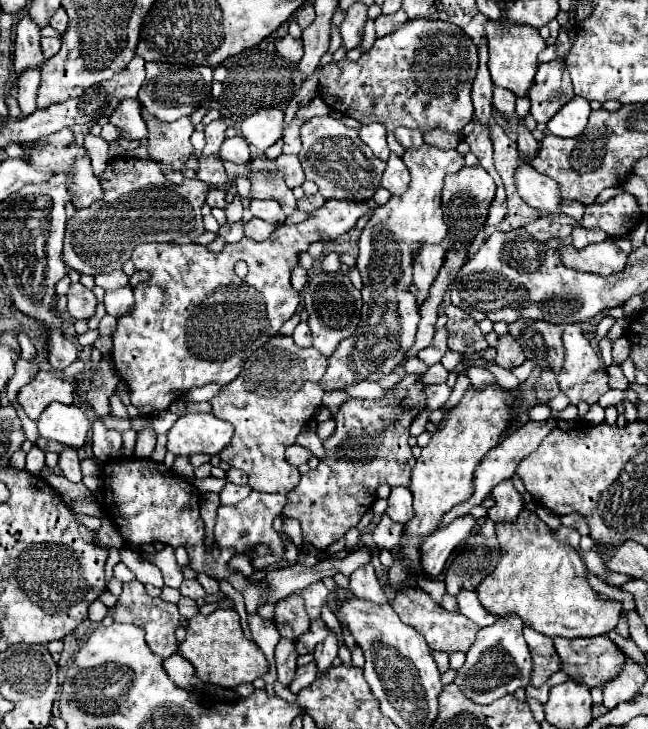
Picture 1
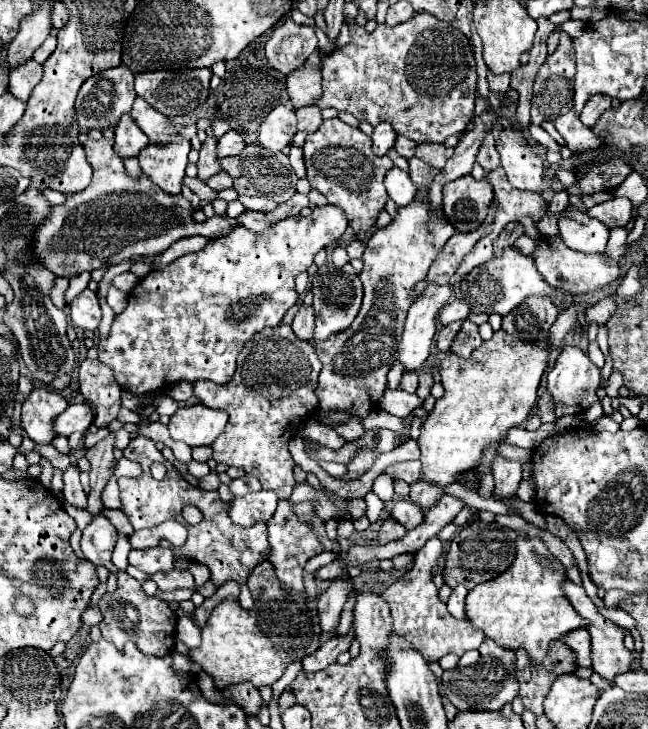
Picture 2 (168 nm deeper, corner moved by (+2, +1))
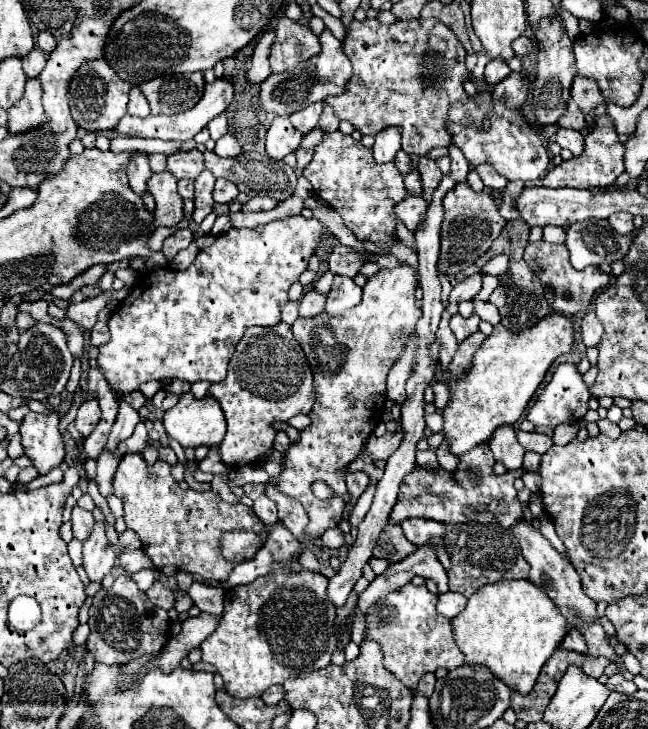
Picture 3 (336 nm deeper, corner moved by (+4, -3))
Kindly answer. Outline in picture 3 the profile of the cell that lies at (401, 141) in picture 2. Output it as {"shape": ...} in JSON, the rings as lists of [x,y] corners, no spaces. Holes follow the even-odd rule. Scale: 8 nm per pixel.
{"shape":[[[397,152],[397,156],[395,156],[395,166],[399,168],[399,172],[401,174],[407,174],[407,172],[411,172],[413,170],[413,166],[411,166],[411,156],[407,154],[407,152]]]}

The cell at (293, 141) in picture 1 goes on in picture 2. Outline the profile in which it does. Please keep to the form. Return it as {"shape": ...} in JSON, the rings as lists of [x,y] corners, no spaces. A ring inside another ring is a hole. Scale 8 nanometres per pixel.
{"shape":[[[317,106],[315,108],[303,108],[301,112],[297,112],[297,122],[299,122],[299,130],[293,138],[293,146],[301,146],[305,142],[305,136],[315,132],[321,126],[321,122],[323,122],[321,108],[317,108]]]}

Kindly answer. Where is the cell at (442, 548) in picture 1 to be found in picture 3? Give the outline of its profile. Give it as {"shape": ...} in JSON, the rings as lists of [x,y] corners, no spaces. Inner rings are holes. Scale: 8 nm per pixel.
{"shape":[[[409,582],[385,596],[383,600],[377,600],[377,604],[373,604],[373,608],[369,608],[365,616],[365,636],[371,636],[381,644],[385,654],[385,666],[395,676],[399,676],[399,680],[407,688],[415,688],[425,672],[435,672],[441,666],[453,670],[465,664],[463,652],[453,640],[453,628],[449,618],[441,616],[435,606],[437,596],[431,594],[427,586],[415,586]]]}

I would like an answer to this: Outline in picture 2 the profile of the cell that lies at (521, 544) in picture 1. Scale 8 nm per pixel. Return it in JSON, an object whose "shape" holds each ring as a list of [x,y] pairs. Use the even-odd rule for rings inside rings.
{"shape":[[[517,538],[517,558],[501,576],[477,584],[465,602],[467,620],[473,628],[479,628],[487,638],[497,642],[507,650],[523,648],[531,660],[531,664],[541,664],[547,656],[547,646],[553,640],[559,640],[563,634],[587,628],[587,620],[577,616],[569,600],[561,592],[561,584],[565,580],[565,566],[553,558],[547,546],[539,538]],[[537,556],[545,556],[551,560],[551,568],[543,568]]]}

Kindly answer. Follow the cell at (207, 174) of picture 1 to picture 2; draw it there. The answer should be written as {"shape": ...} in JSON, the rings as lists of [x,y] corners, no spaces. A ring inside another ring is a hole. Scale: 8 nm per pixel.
{"shape":[[[219,172],[219,174],[215,174],[215,176],[211,176],[211,178],[207,180],[207,186],[209,186],[211,190],[219,192],[219,190],[231,188],[231,186],[233,186],[233,178],[231,178],[227,172]]]}

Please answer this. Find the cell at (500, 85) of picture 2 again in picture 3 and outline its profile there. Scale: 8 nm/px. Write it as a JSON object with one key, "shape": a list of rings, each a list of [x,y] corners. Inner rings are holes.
{"shape":[[[491,60],[491,62],[485,66],[485,82],[487,82],[489,86],[499,84],[499,82],[505,80],[509,74],[511,74],[509,66],[507,66],[505,62],[501,62],[501,60]]]}

